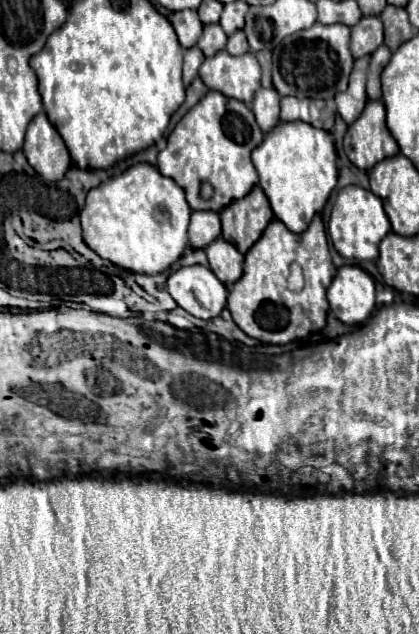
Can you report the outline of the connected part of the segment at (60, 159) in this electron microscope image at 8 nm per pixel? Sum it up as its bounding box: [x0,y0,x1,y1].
[22,113,70,181]

